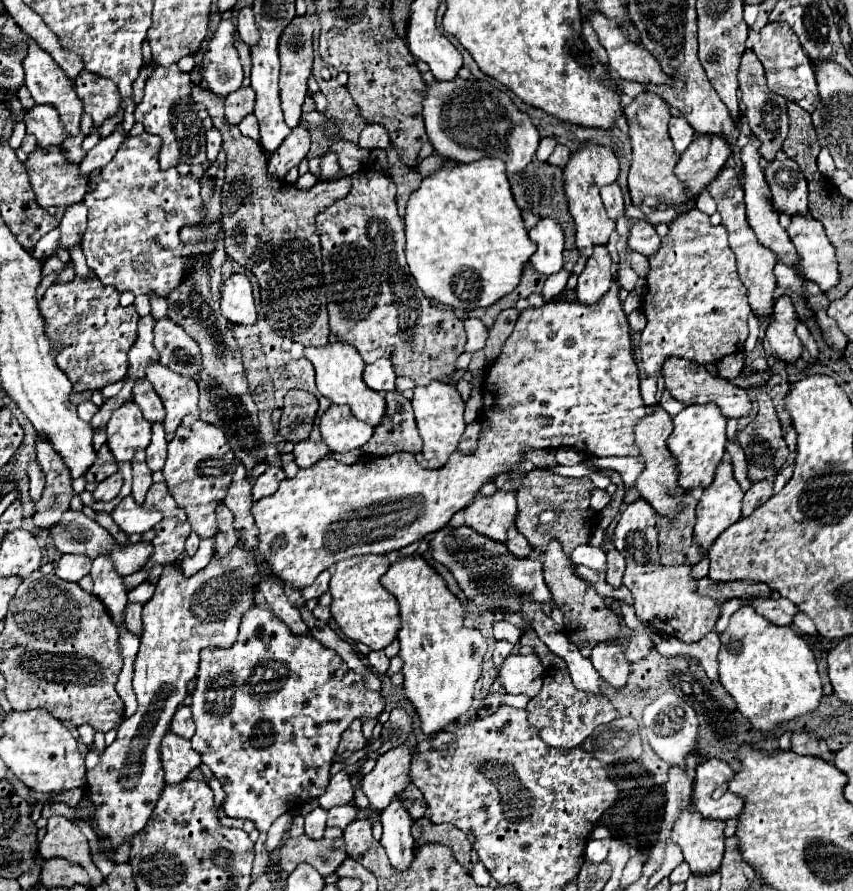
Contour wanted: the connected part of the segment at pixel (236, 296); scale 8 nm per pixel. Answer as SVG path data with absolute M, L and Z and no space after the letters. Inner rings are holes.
M234 274L224 282L222 316L234 324L254 324L258 320L252 284L246 274Z

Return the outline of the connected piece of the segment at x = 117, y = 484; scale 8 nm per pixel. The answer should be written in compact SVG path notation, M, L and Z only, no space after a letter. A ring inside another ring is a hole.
M116 472L116 474L112 474L110 478L106 478L106 480L102 480L102 482L98 484L98 488L94 490L94 498L96 498L98 502L110 502L112 498L118 496L122 484L124 484L122 474Z

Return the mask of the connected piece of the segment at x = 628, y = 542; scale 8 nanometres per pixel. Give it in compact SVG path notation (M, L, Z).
M640 498L628 504L620 514L620 520L612 536L618 552L626 560L624 586L632 592L636 618L646 622L654 632L662 636L678 638L680 642L692 644L702 640L708 632L714 632L716 620L720 618L720 602L700 596L698 580L690 574L692 566L664 566L658 554L658 532L656 532L656 510Z

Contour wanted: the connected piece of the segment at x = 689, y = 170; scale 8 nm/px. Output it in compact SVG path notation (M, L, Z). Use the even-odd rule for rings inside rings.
M698 134L686 152L680 156L676 176L686 184L690 194L700 194L718 172L724 168L730 156L730 146L722 136Z

